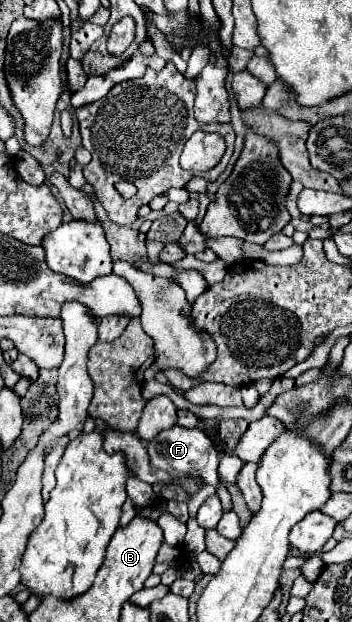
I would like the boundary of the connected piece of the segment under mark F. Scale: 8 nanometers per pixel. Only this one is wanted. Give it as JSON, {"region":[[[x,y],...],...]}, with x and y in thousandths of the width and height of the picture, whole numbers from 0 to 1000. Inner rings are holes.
{"region":[[[486,686],[457,693],[440,706],[429,706],[418,712],[418,725],[423,725],[423,741],[440,754],[463,754],[491,767],[514,767],[514,764],[565,764],[577,767],[594,780],[616,783],[622,780],[622,764],[616,764],[616,748],[622,748],[622,728],[611,725],[599,706],[565,690],[526,690],[526,686]]]}

